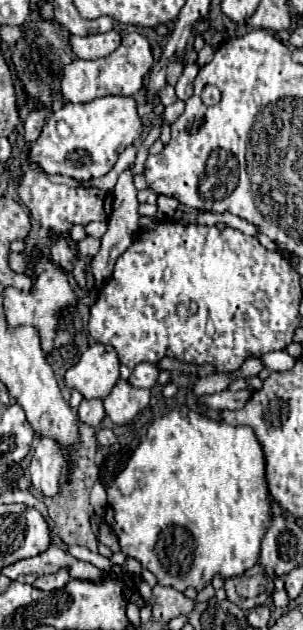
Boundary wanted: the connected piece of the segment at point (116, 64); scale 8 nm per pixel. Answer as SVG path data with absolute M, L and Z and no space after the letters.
M137 32L125 34L121 46L105 58L99 58L99 60L79 60L79 58L75 58L63 72L61 94L69 102L91 102L95 98L109 96L109 94L133 96L143 86L143 80L149 74L151 66L153 66L153 54L151 54L147 38L143 38Z

